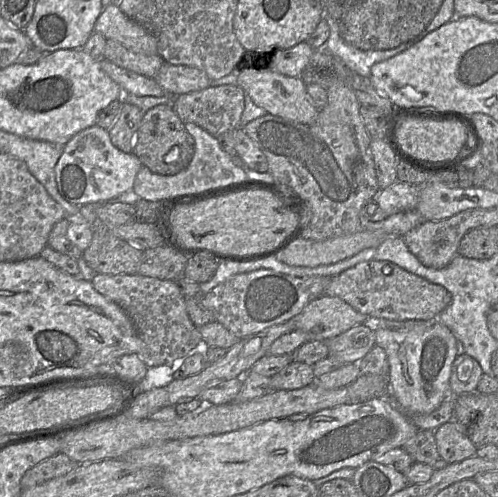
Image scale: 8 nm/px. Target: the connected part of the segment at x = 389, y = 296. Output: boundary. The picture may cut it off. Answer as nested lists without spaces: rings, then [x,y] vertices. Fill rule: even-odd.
[[[378,260],[358,263],[332,277],[325,289],[325,295],[342,299],[368,319],[393,321],[435,321],[438,314],[451,302],[451,295],[442,286],[431,283],[391,262]]]

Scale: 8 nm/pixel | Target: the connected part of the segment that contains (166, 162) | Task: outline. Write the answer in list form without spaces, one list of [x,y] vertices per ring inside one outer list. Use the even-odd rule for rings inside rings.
[[[171,104],[157,105],[144,113],[134,140],[134,150],[142,165],[160,175],[175,175],[186,169],[195,151],[195,141]]]

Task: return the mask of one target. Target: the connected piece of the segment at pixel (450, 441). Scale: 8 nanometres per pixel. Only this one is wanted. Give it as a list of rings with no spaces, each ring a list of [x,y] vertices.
[[[453,420],[434,430],[434,436],[440,458],[448,464],[476,456],[477,446],[459,429]]]

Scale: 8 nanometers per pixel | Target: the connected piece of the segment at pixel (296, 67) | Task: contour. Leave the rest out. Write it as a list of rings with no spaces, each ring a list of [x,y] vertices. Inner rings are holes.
[[[304,41],[289,49],[271,50],[270,56],[261,57],[261,60],[253,65],[252,62],[245,62],[241,65],[245,67],[269,68],[285,76],[300,77],[314,53],[315,50],[307,41]]]

